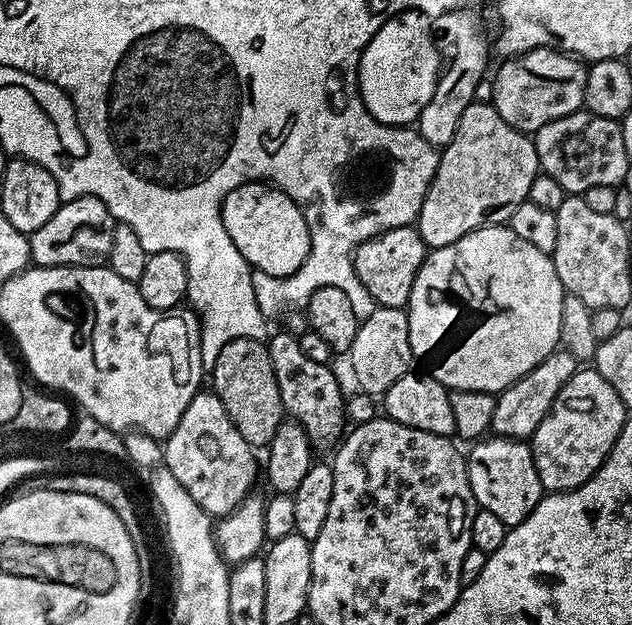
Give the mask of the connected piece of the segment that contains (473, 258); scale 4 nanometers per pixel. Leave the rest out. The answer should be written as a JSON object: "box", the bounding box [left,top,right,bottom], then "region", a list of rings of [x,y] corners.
{"box":[407,224,567,394],"region":[[[487,224],[484,228],[477,228],[464,238],[452,242],[448,246],[427,251],[426,261],[420,266],[416,274],[416,282],[412,286],[412,294],[407,311],[408,334],[411,340],[411,350],[414,353],[415,361],[427,360],[430,363],[429,375],[435,376],[448,390],[480,390],[481,392],[493,392],[495,394],[512,386],[528,370],[540,366],[548,354],[552,354],[559,347],[560,318],[562,317],[562,303],[567,293],[562,290],[562,283],[556,274],[556,266],[553,259],[547,253],[536,250],[524,238],[518,237],[509,226],[500,224]]]}

